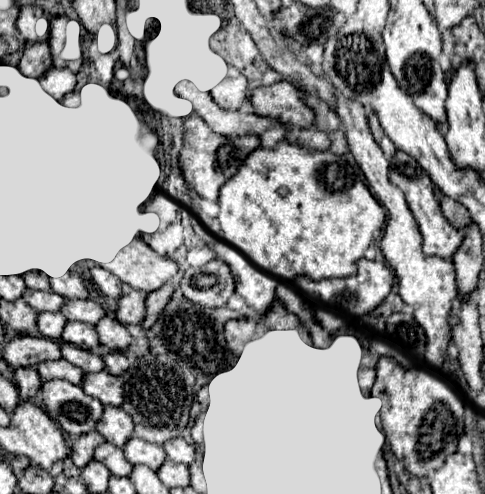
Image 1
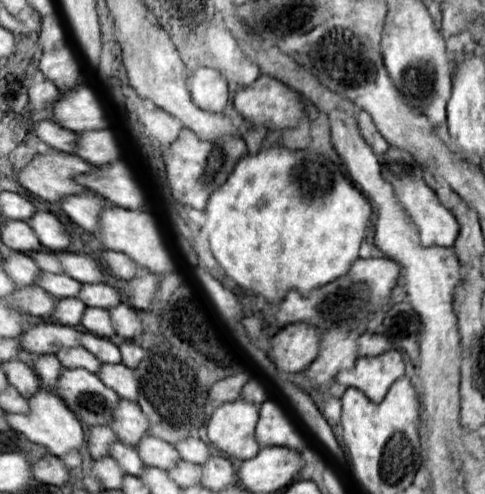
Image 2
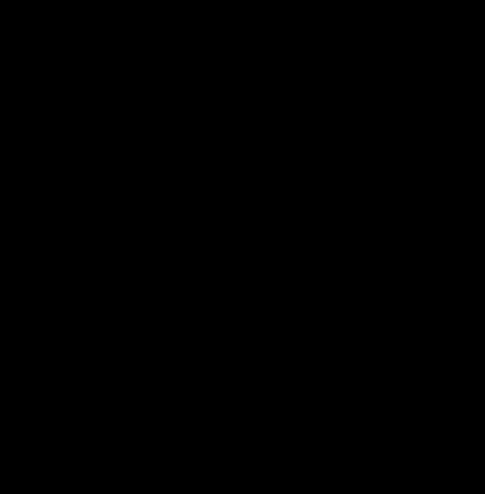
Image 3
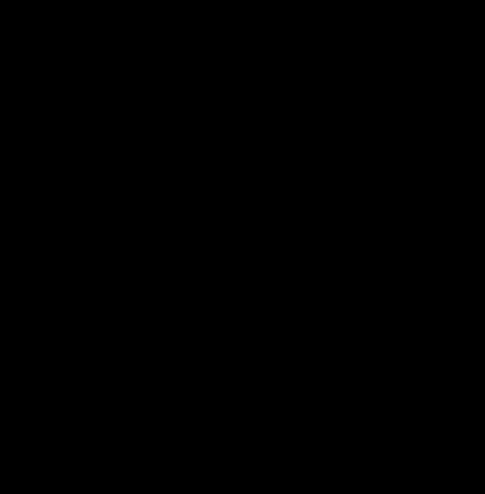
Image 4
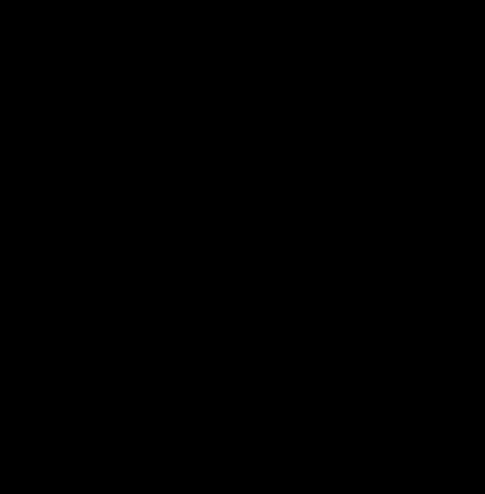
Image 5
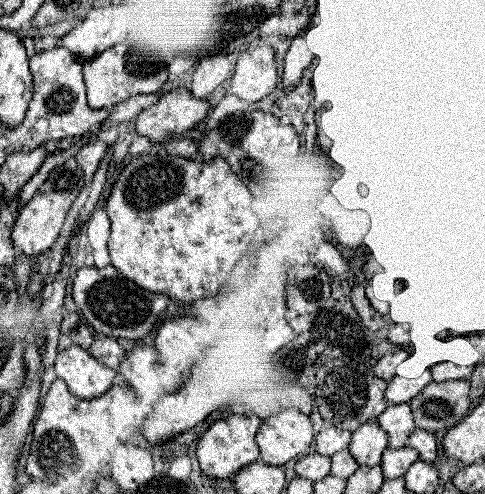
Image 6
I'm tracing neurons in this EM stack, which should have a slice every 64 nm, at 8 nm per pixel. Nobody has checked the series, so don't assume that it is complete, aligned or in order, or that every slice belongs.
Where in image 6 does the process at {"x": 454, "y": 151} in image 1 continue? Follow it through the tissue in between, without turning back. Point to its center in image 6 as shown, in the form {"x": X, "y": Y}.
{"x": 6, "y": 84}

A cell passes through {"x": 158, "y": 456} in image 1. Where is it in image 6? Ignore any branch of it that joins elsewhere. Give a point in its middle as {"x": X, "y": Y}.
{"x": 367, "y": 444}

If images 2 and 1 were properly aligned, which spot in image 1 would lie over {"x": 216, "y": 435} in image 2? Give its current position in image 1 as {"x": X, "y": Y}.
{"x": 198, "y": 437}

